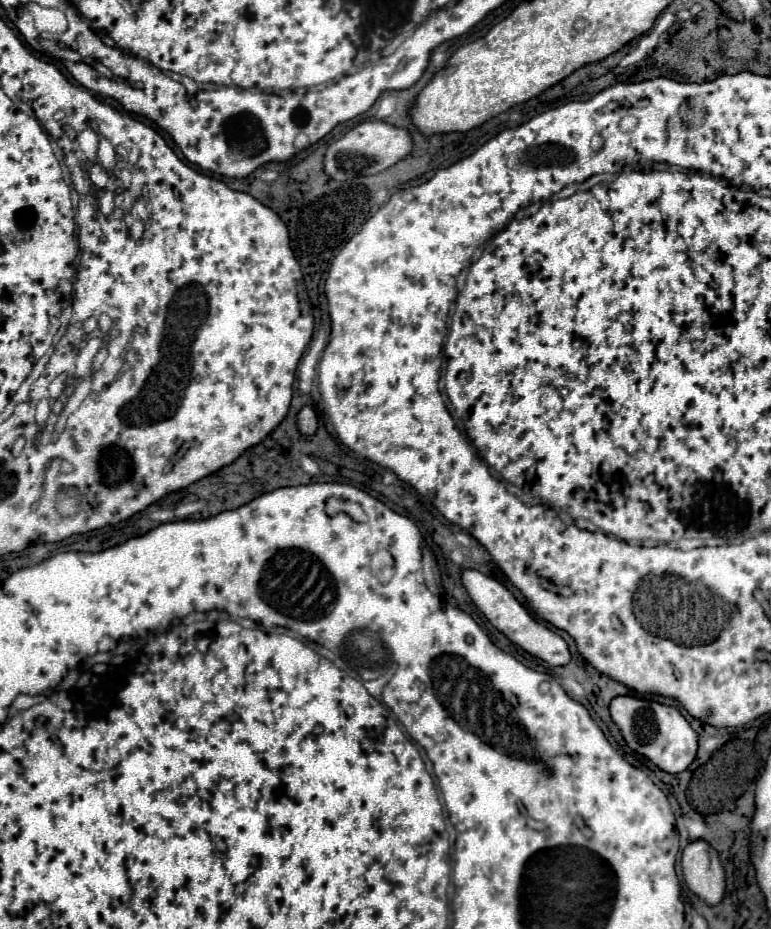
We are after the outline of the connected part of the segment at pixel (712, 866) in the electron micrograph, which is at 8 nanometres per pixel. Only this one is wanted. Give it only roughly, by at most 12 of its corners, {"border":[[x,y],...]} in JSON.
{"border":[[695,840],[681,854],[687,888],[719,904],[725,872],[715,848]]}

